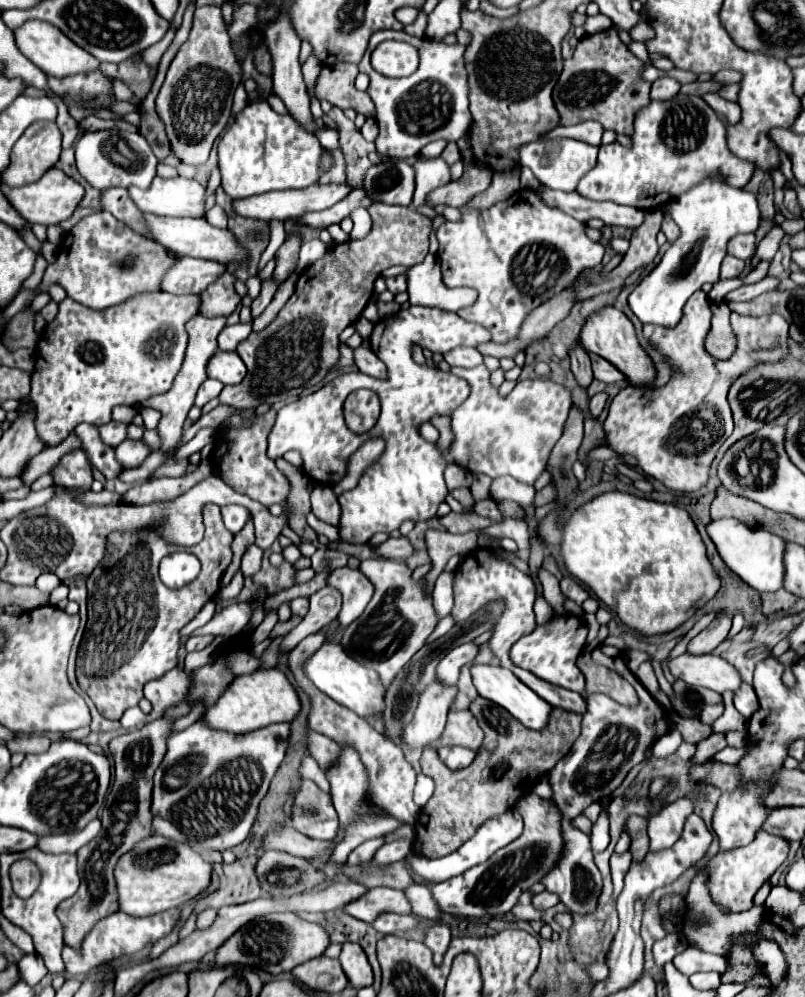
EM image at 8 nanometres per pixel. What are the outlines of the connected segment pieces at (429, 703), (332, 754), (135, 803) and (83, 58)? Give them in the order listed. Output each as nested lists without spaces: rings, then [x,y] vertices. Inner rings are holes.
[[[432,682],[420,696],[418,708],[414,712],[412,722],[404,728],[402,740],[408,742],[410,746],[420,746],[426,748],[428,742],[440,738],[444,732],[446,716],[456,700],[456,686],[446,686],[442,682]]]
[[[314,730],[308,732],[308,750],[322,770],[328,770],[328,766],[334,766],[336,758],[340,758],[340,754],[342,754],[340,746],[334,740],[330,740],[322,734],[316,734]]]
[[[180,704],[166,712],[162,720],[154,720],[140,730],[128,732],[124,736],[112,738],[108,748],[116,762],[116,778],[112,784],[112,790],[108,794],[108,800],[104,804],[102,812],[102,832],[84,848],[78,850],[78,874],[82,878],[82,886],[78,892],[58,904],[58,918],[64,926],[64,944],[68,944],[74,950],[80,950],[80,944],[84,942],[84,936],[92,926],[118,912],[118,890],[114,880],[114,868],[118,860],[128,854],[140,840],[154,834],[152,830],[152,776],[154,770],[160,766],[164,754],[166,754],[166,738],[170,736],[170,726],[176,718],[190,712],[188,704]]]
[[[26,20],[20,28],[14,30],[14,34],[16,34],[16,44],[20,46],[22,54],[28,60],[36,62],[36,66],[40,66],[40,70],[44,70],[46,74],[62,78],[62,76],[72,76],[78,72],[90,72],[100,66],[100,62],[96,58],[92,58],[92,54],[82,50],[68,36],[60,34],[60,30],[56,26],[52,26],[44,20]]]

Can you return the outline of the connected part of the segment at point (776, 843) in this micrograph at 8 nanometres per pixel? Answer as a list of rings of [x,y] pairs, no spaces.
[[[758,830],[756,838],[746,846],[740,846],[728,852],[718,852],[706,866],[712,898],[716,898],[720,906],[732,912],[750,910],[754,906],[754,894],[776,872],[776,868],[786,860],[786,856],[788,856],[788,840],[782,836],[770,834],[766,830]]]

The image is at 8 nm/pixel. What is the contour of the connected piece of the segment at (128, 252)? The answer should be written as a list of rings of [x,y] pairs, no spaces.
[[[96,212],[82,218],[62,240],[58,248],[56,262],[48,264],[42,280],[42,290],[58,284],[66,294],[88,306],[88,308],[108,308],[132,298],[138,292],[160,290],[160,278],[164,270],[176,260],[170,250],[164,250],[154,240],[146,240],[136,232],[128,230],[110,212]]]

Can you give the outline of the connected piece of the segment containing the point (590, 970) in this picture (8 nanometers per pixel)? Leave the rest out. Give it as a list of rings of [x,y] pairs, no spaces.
[[[593,963],[588,964],[584,970],[586,970],[586,974],[592,978],[592,980],[604,980],[606,976],[608,976],[608,967],[605,963]]]

